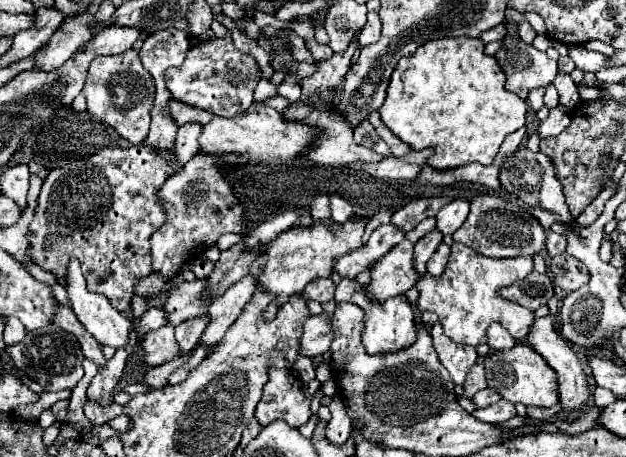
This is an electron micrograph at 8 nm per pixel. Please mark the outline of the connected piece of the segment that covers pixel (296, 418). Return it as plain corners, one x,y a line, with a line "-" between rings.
270,368
268,382
264,384
262,398
256,406
256,418
260,426
268,426
274,420
286,420
292,428
304,426
310,412
310,398
304,396
300,378
288,368

